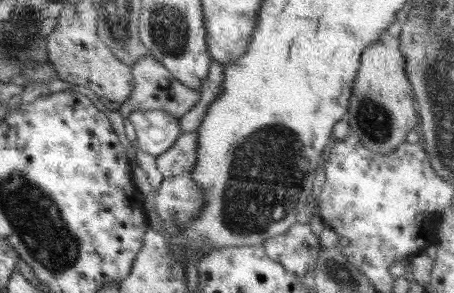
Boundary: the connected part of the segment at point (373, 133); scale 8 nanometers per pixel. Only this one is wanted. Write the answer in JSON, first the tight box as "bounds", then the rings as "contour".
{"bounds":[346,41,418,154],"contour":[[[383,41],[366,47],[349,98],[346,121],[350,133],[359,138],[364,148],[378,154],[390,154],[397,150],[406,134],[418,124],[416,97],[411,89],[407,73],[408,59],[399,49],[384,45]]]}

